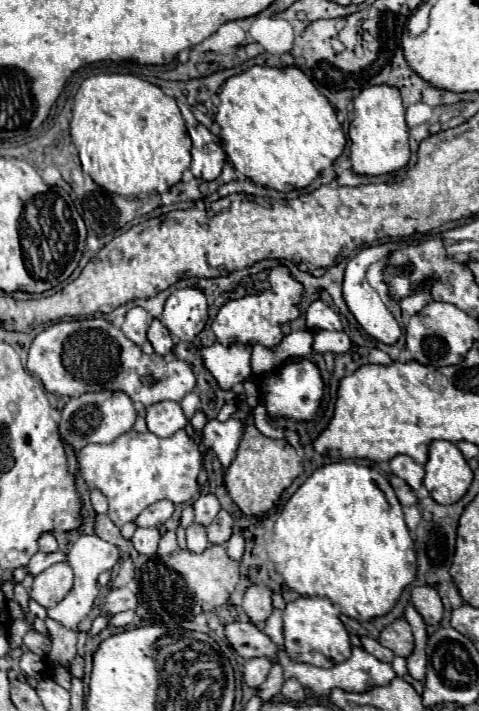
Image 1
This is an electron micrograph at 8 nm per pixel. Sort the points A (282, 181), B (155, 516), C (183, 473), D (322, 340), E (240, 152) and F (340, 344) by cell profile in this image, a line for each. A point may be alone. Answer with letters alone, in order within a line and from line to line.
A E
B
C
D F

